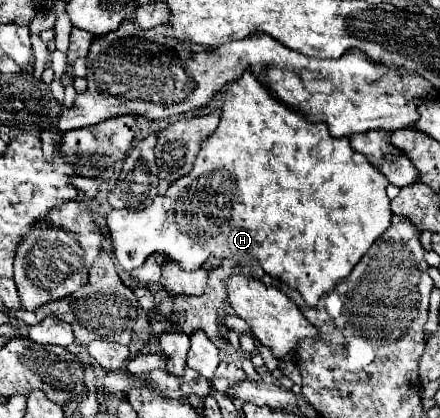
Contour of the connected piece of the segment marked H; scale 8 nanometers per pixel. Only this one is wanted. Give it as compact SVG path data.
M245 73L239 81L231 83L225 91L225 105L221 111L221 121L219 127L215 129L215 133L203 143L203 149L199 151L199 157L195 161L195 167L191 169L191 173L187 177L181 177L179 181L171 183L165 195L157 195L155 201L151 203L151 207L147 207L145 211L131 211L131 209L121 209L121 211L109 211L105 215L105 225L107 225L107 235L113 243L113 253L117 257L117 263L125 269L137 269L143 265L143 261L153 255L153 253L165 253L169 261L179 263L181 269L185 271L195 271L201 269L211 257L217 259L231 259L237 261L237 267L243 265L251 265L253 261L257 261L263 271L267 275L271 275L273 279L277 279L279 283L287 285L289 289L295 289L301 293L301 297L305 299L307 307L315 307L319 297L325 295L327 291L331 291L335 287L337 281L345 279L351 269L359 263L359 259L367 253L367 249L383 235L383 231L391 225L391 209L389 209L389 197L385 193L385 187L389 185L387 177L383 177L383 173L379 173L375 167L371 167L371 163L355 153L349 145L349 141L343 139L335 139L329 135L327 127L323 123L309 123L301 113L287 109L283 103L279 103L251 73Z

